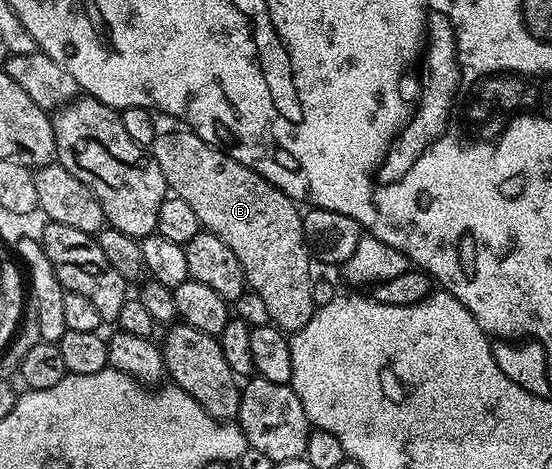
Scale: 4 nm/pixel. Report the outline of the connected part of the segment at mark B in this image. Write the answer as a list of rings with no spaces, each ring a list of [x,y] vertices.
[[[176,128],[180,130],[172,130],[169,134],[164,132],[157,133],[154,144],[150,148],[150,156],[158,164],[158,168],[162,168],[162,176],[168,181],[169,191],[175,197],[186,200],[186,204],[190,204],[190,208],[194,208],[201,227],[207,233],[218,236],[226,244],[226,248],[230,248],[230,252],[234,252],[234,256],[238,256],[238,264],[242,264],[244,269],[244,281],[250,287],[251,293],[262,296],[262,300],[266,303],[266,309],[269,310],[272,322],[279,326],[285,332],[295,332],[302,329],[312,318],[314,309],[312,304],[312,284],[314,281],[314,273],[312,274],[313,259],[308,252],[308,245],[304,242],[304,219],[302,210],[292,199],[287,198],[276,186],[271,186],[269,182],[258,172],[254,172],[250,168],[246,168],[242,164],[238,164],[238,160],[234,160],[229,154],[224,153],[219,146],[212,146],[206,140],[202,140],[197,134],[193,134],[187,128]]]

